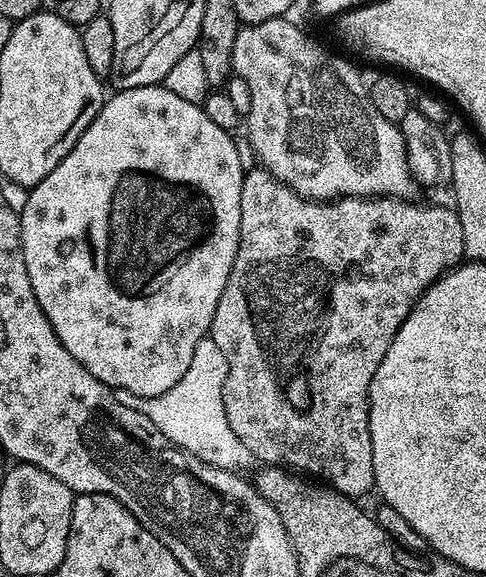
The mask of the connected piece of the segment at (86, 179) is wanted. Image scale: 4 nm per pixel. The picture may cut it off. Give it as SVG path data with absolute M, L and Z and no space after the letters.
M166 84L146 85L132 89L120 89L112 92L104 100L101 111L85 127L81 139L41 179L41 183L30 186L27 202L18 210L19 230L21 231L21 247L25 259L25 271L29 275L29 283L33 287L33 295L47 317L61 347L110 389L132 393L132 398L142 399L165 395L169 387L177 387L181 383L181 375L189 371L189 363L193 363L193 351L197 351L197 343L208 336L213 323L213 311L217 311L217 299L221 299L221 291L225 291L225 283L229 279L229 271L233 271L233 259L239 246L241 231L241 183L245 172L245 164L239 158L239 149L235 146L235 137L226 133L207 114L202 104L194 105L187 97L166 89Z

